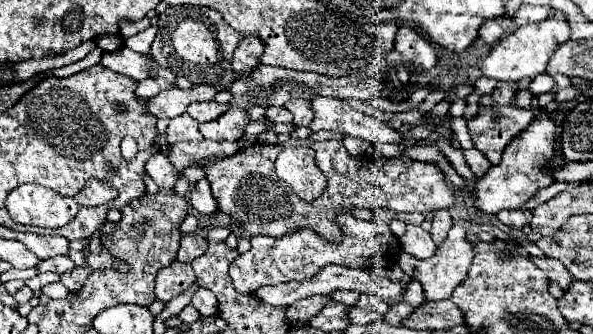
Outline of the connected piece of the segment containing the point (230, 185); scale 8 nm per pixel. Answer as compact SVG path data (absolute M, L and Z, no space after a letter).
M291 138L283 144L263 144L255 142L237 154L221 160L213 160L211 164L205 164L205 178L211 184L213 196L219 204L219 212L225 212L231 218L233 230L239 228L243 236L273 236L281 238L289 232L297 232L301 228L313 230L317 236L321 236L327 242L341 242L341 228L337 228L337 214L351 212L353 208L341 208L341 138L333 140L321 140L311 142L305 140L305 146L311 146L317 154L317 166L327 176L327 190L321 196L321 200L315 200L311 204L303 204L303 200L291 190L291 186L283 184L275 174L275 158L285 146L301 146L299 140Z

